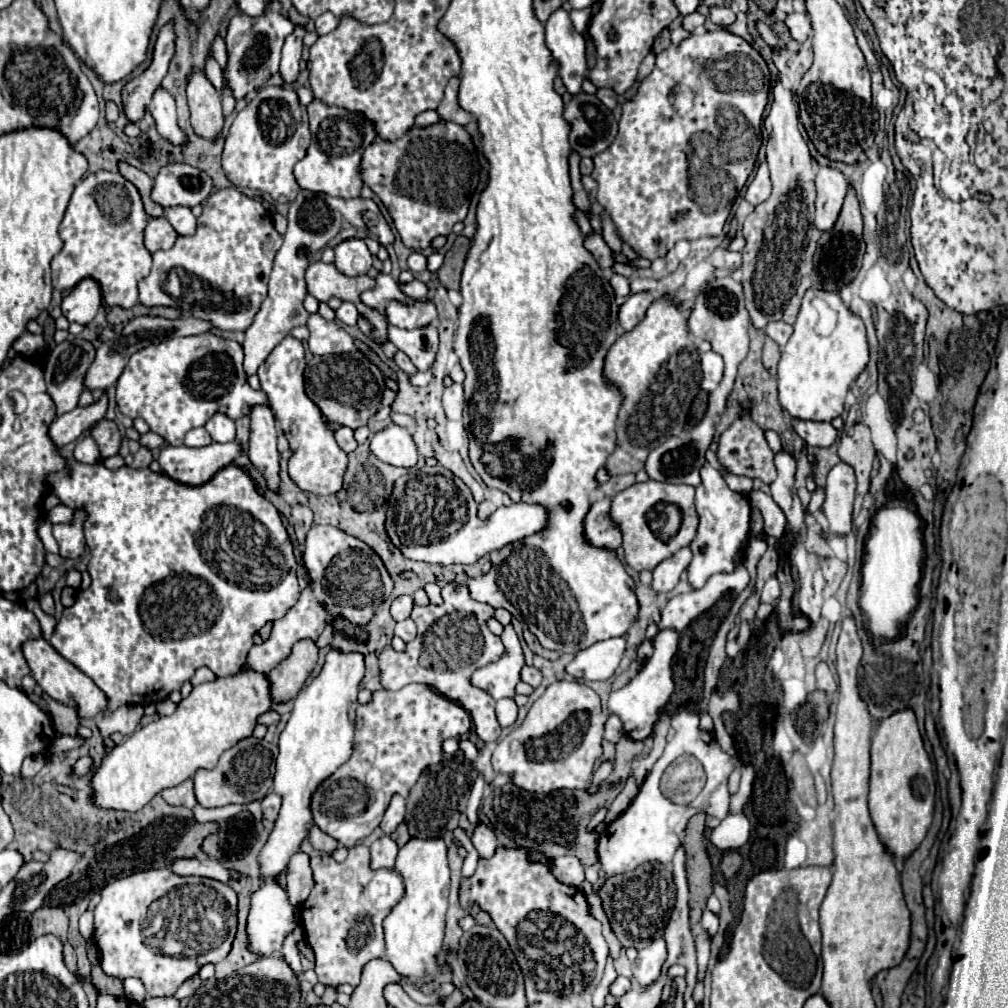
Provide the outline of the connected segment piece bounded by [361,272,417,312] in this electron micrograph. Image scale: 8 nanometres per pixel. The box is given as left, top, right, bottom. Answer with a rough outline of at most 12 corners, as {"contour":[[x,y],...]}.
{"contour":[[381,272],[371,290],[361,292],[367,308],[381,312],[389,300],[405,306],[417,302],[403,294],[389,274]]}

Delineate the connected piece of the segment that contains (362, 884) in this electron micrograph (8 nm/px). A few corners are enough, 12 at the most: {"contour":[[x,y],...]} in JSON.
{"contour":[[311,858],[299,906],[321,984],[359,986],[385,958],[383,918],[405,886],[369,868]]}

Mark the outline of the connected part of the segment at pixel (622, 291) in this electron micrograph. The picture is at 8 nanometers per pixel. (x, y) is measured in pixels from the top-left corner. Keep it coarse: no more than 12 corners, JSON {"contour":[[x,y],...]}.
{"contour":[[613,274],[611,286],[619,298],[629,296],[629,280]]}

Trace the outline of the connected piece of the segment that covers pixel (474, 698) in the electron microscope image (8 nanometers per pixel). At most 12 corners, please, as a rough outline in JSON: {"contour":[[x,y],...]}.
{"contour":[[447,584],[413,608],[417,638],[383,650],[381,684],[443,684],[483,742],[501,726],[471,672],[505,656],[489,604]]}

